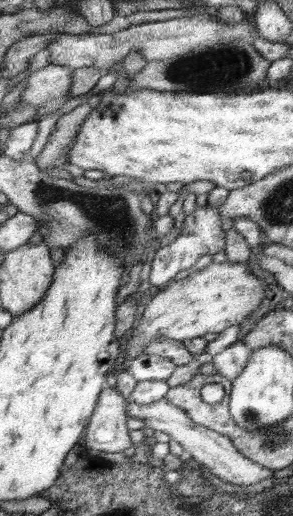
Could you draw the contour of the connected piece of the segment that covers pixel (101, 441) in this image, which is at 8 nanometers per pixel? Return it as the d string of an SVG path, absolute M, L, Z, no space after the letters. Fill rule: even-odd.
M115 387L105 388L100 396L100 402L96 408L96 414L93 415L92 422L89 423L88 431L85 433L85 447L88 452L99 450L107 453L125 452L132 447L130 430L127 428L128 413L130 404L116 391Z

